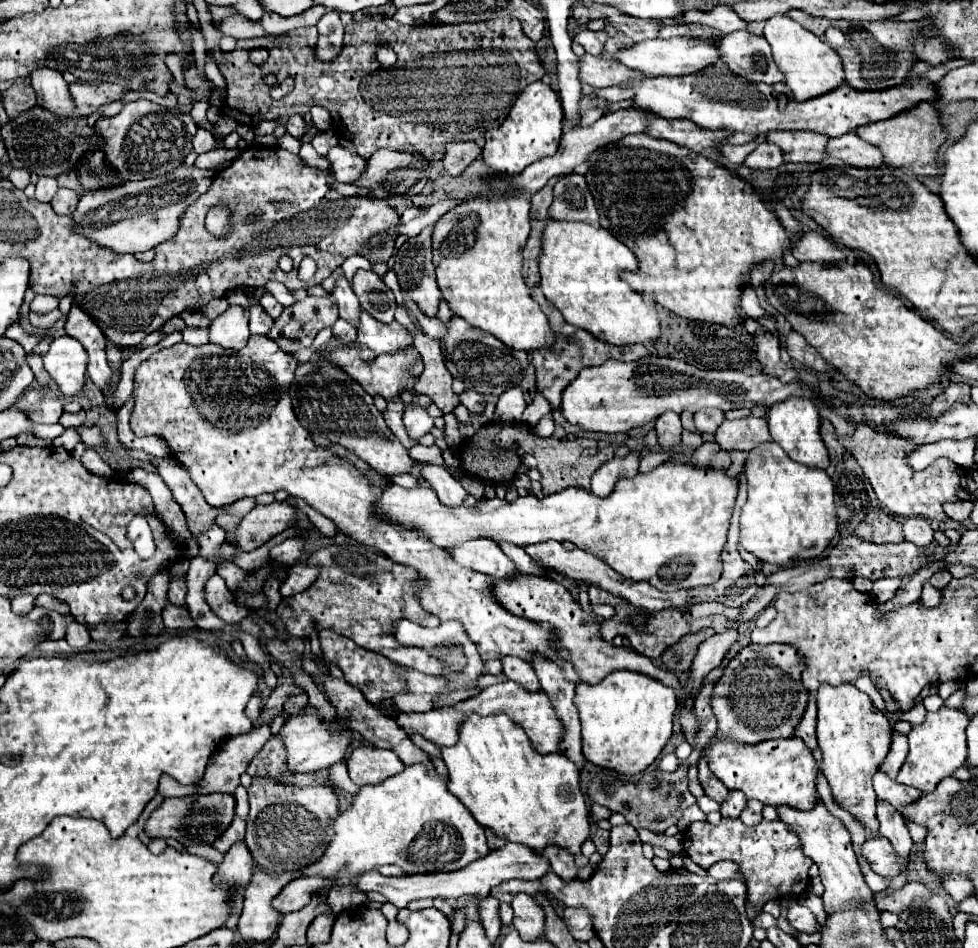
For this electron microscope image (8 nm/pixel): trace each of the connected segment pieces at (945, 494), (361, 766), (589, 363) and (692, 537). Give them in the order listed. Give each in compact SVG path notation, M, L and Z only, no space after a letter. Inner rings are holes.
M853 423L853 425L857 429L855 435L841 437L839 441L845 449L851 449L857 463L863 467L881 505L889 513L893 513L899 521L903 521L905 517L923 517L927 521L949 521L943 511L943 503L955 501L957 489L961 487L959 475L953 471L955 463L949 459L937 459L927 469L913 471L907 465L907 455L917 445L913 445L911 441L903 441L901 437L895 437L891 433L875 431L865 423Z
M375 745L357 747L347 759L349 777L357 785L377 785L387 777L401 773L403 769L405 765L393 751L385 751Z
M541 287L533 289L533 299L539 303L539 307L543 309L543 313L549 319L549 327L555 335L555 341L551 347L537 351L537 355L533 355L533 365L537 371L537 389L545 395L545 399L549 401L551 409L559 409L559 401L563 395L563 387L567 387L583 367L595 367L595 365L603 365L607 359L619 359L619 361L637 361L645 355L651 355L651 349L645 345L623 345L623 347L615 347L609 343L599 341L597 337L593 337L591 333L585 333L585 329L573 327L569 325L563 315L559 313L557 307L553 307L545 295L541 293Z
M667 461L649 473L637 473L633 479L619 479L609 497L595 497L591 491L571 487L559 493L537 499L535 495L517 497L515 501L505 501L499 497L481 497L477 507L447 507L427 485L417 489L403 489L391 485L377 503L379 515L403 527L413 527L425 533L435 545L451 547L461 545L471 539L491 539L497 543L513 543L519 547L543 541L571 541L575 547L599 557L619 575L633 581L649 581L659 591L691 589L703 587L719 581L721 577L721 549L727 541L729 519L733 513L735 497L739 491L737 477L729 477L721 469L697 469L691 463Z

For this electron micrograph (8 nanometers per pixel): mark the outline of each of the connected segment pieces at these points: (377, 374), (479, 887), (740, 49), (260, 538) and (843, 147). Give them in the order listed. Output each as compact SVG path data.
M339 345L335 347L331 353L327 353L327 357L337 363L347 375L351 375L355 381L359 381L359 385L369 393L369 395L381 395L385 399L391 399L391 397L397 397L403 389L413 389L415 385L415 379L417 377L411 377L409 375L409 365L419 357L417 349L403 349L403 351L397 351L397 353L385 353L385 355L379 355L373 363L365 363L359 359L359 349L349 349L345 345Z
M505 843L501 849L491 851L487 857L473 861L471 865L467 865L467 869L459 869L455 873L427 873L427 875L411 875L411 877L383 877L377 869L371 873L363 873L359 877L357 889L369 893L369 891L377 891L383 893L389 903L397 905L399 909L407 907L409 901L415 899L457 899L457 897L467 897L467 895L479 895L479 897L487 897L487 893L503 881L509 879L537 879L543 877L549 869L549 861L545 855L539 855L531 849L527 849L525 845L519 843Z
M735 31L719 41L721 61L735 73L753 83L785 83L781 69L775 65L771 47L761 35Z
M275 501L271 505L257 505L247 513L235 529L235 541L241 551L253 551L297 523L297 511L289 503Z
M849 131L841 137L831 139L827 145L827 153L831 157L843 159L851 167L871 169L871 167L883 167L885 165L883 153L875 145L863 141L855 131Z

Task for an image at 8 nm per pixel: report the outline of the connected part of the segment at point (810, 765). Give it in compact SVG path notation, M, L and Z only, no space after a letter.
M713 737L701 755L707 757L709 769L727 785L727 789L739 789L747 797L759 799L763 805L789 805L801 811L815 805L817 763L799 737L759 741L759 745L719 741Z

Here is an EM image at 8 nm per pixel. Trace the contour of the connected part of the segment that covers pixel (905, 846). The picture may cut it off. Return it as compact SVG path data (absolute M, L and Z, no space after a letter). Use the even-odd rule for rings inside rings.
M879 801L877 803L877 819L881 823L881 829L879 829L881 835L893 843L897 855L907 857L913 847L913 839L909 835L909 829L905 825L903 815L895 807L891 807L889 803Z

